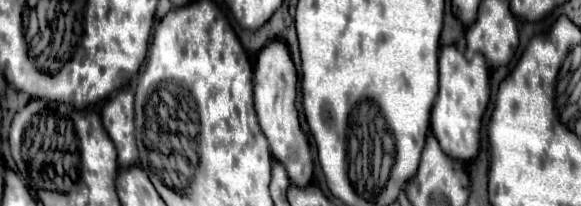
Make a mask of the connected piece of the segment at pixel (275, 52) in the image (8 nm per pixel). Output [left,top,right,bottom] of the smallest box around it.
[254,41,312,187]

